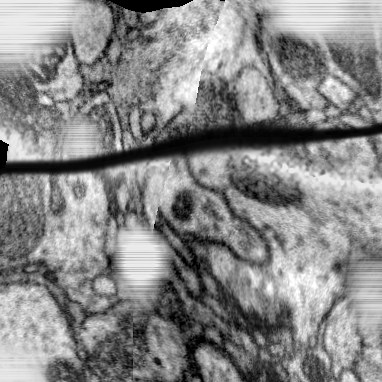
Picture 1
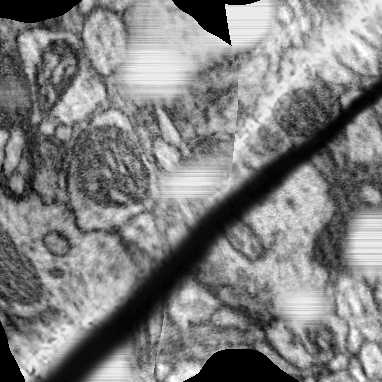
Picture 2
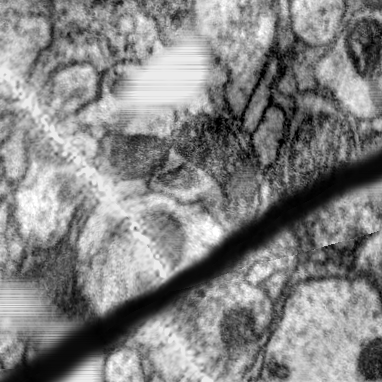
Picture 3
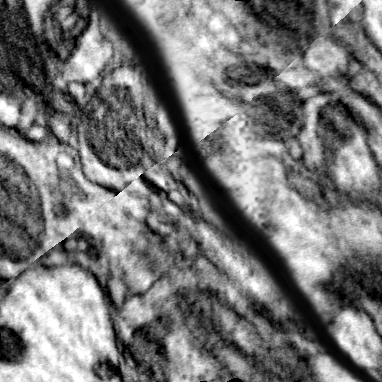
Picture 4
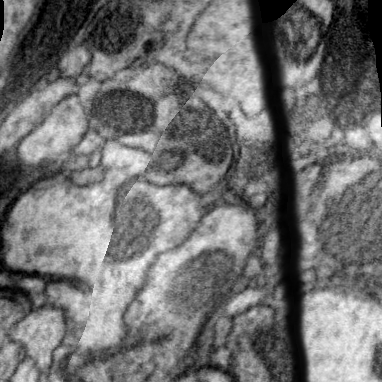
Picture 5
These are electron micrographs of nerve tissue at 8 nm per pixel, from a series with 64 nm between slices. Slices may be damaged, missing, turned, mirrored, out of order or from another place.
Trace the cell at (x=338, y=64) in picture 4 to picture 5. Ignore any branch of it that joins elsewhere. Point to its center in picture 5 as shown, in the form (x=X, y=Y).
(x=75, y=63)

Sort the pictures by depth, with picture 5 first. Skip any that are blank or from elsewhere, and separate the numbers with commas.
5, 1, 4, 2, 3

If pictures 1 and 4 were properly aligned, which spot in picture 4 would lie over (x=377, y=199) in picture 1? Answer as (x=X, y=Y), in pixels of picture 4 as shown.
(x=351, y=215)

